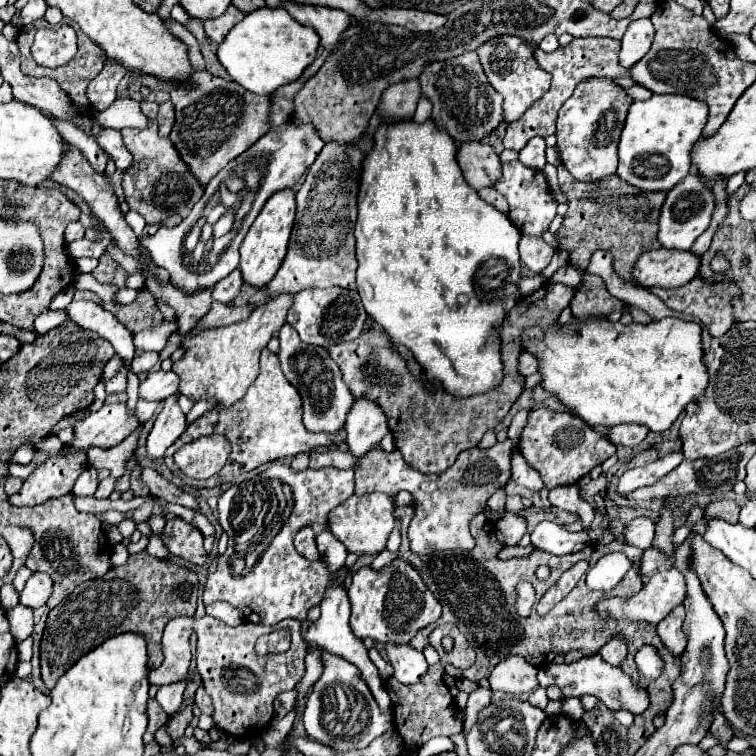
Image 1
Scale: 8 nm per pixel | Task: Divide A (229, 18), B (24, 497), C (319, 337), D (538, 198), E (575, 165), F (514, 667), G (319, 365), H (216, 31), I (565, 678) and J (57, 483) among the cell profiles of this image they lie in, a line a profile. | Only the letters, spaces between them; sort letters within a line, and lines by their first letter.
A H
B J
C
D
E
F
G
I

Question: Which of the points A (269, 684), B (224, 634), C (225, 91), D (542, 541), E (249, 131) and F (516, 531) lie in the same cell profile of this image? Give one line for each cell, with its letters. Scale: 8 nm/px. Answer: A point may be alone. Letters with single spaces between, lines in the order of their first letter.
A B
C E
D
F

